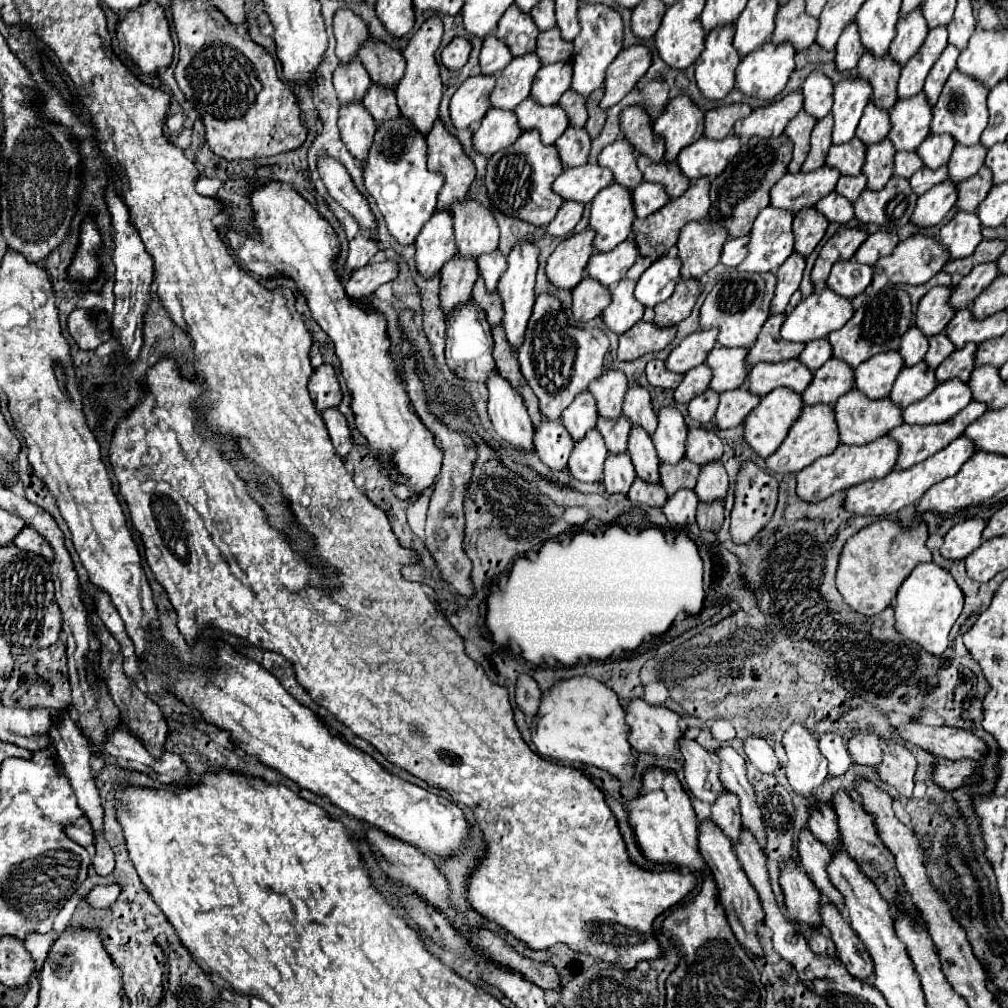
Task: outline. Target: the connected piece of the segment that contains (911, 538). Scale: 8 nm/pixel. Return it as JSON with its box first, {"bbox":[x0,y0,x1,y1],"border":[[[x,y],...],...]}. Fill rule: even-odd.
{"bbox":[837,519,931,615],"border":[[[879,519],[869,527],[857,531],[847,539],[839,567],[837,567],[837,589],[845,603],[861,615],[877,615],[891,605],[897,595],[899,585],[907,579],[915,565],[931,561],[931,551],[927,549],[927,527],[921,523],[911,531],[903,531],[895,521]]]}

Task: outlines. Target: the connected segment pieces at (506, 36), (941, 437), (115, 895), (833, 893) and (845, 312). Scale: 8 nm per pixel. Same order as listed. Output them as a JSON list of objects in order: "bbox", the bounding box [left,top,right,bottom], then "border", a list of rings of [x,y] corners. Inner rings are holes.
[{"bbox":[495,5,537,57],"border":[[[511,5],[503,17],[499,19],[495,37],[501,39],[513,57],[521,57],[527,53],[535,51],[535,41],[537,41],[537,27],[531,19],[529,13],[519,11],[515,5]]]},{"bbox":[887,401,987,469],"border":[[[971,401],[963,411],[959,411],[951,421],[939,423],[937,427],[909,427],[899,425],[887,435],[899,445],[897,463],[893,469],[909,469],[911,465],[931,457],[933,453],[947,447],[951,441],[961,437],[967,425],[977,421],[987,407],[983,403]]]},{"bbox":[85,883,121,909],"border":[[[111,883],[111,885],[95,885],[87,895],[85,895],[85,903],[93,909],[109,909],[121,895],[121,885],[119,883]]]},{"bbox":[799,829,845,913],"border":[[[805,829],[799,837],[799,857],[801,857],[801,867],[805,869],[809,879],[815,883],[815,887],[821,891],[823,899],[835,905],[839,913],[845,913],[845,897],[831,883],[829,873],[827,873],[827,865],[833,855],[825,851],[825,845],[817,841],[809,829]]]},{"bbox":[781,287,851,343],"border":[[[827,287],[815,289],[787,315],[781,327],[781,337],[795,343],[825,339],[831,331],[837,331],[845,321],[849,321],[851,315],[851,301],[833,295]]]}]

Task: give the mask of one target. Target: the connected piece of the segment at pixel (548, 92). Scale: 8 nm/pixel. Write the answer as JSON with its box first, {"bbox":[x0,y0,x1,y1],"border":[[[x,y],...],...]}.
{"bbox":[531,63,571,107],"border":[[[553,63],[549,67],[541,67],[533,79],[531,97],[541,107],[555,105],[557,99],[567,91],[571,79],[571,63]]]}

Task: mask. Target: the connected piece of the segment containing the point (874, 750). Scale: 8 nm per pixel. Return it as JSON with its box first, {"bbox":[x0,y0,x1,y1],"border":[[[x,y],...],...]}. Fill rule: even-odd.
{"bbox":[849,735,883,769],"border":[[[857,735],[849,739],[849,755],[857,765],[879,769],[883,761],[883,749],[881,739],[875,735]]]}

